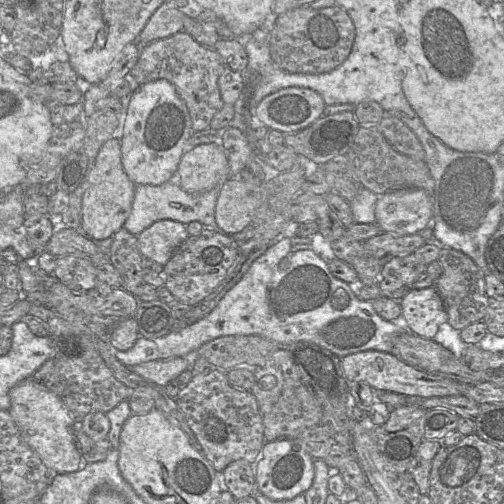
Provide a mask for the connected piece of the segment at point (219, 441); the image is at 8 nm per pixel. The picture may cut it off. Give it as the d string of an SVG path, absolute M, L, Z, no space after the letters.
M213 368L207 374L194 375L188 384L180 387L175 398L201 446L201 453L217 472L239 459L253 463L265 444L262 416L254 395L250 390L233 387L226 372Z

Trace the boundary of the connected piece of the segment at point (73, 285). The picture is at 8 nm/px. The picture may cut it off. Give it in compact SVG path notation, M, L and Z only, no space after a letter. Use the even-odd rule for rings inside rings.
M64 255L57 257L53 274L75 294L83 294L95 290L96 269L97 267L86 258Z

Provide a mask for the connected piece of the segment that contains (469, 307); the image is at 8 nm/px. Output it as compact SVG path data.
M443 247L437 259L442 266L442 274L435 283L447 312L448 323L462 331L470 324L484 320L490 298L486 294L482 271L466 254L453 248Z

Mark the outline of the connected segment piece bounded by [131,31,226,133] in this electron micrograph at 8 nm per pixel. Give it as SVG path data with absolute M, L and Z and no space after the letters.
M181 31L142 46L131 74L140 86L156 80L170 82L187 105L193 132L198 133L210 128L212 118L225 105L219 89L219 79L225 69L224 61L215 49L201 45L188 33Z

